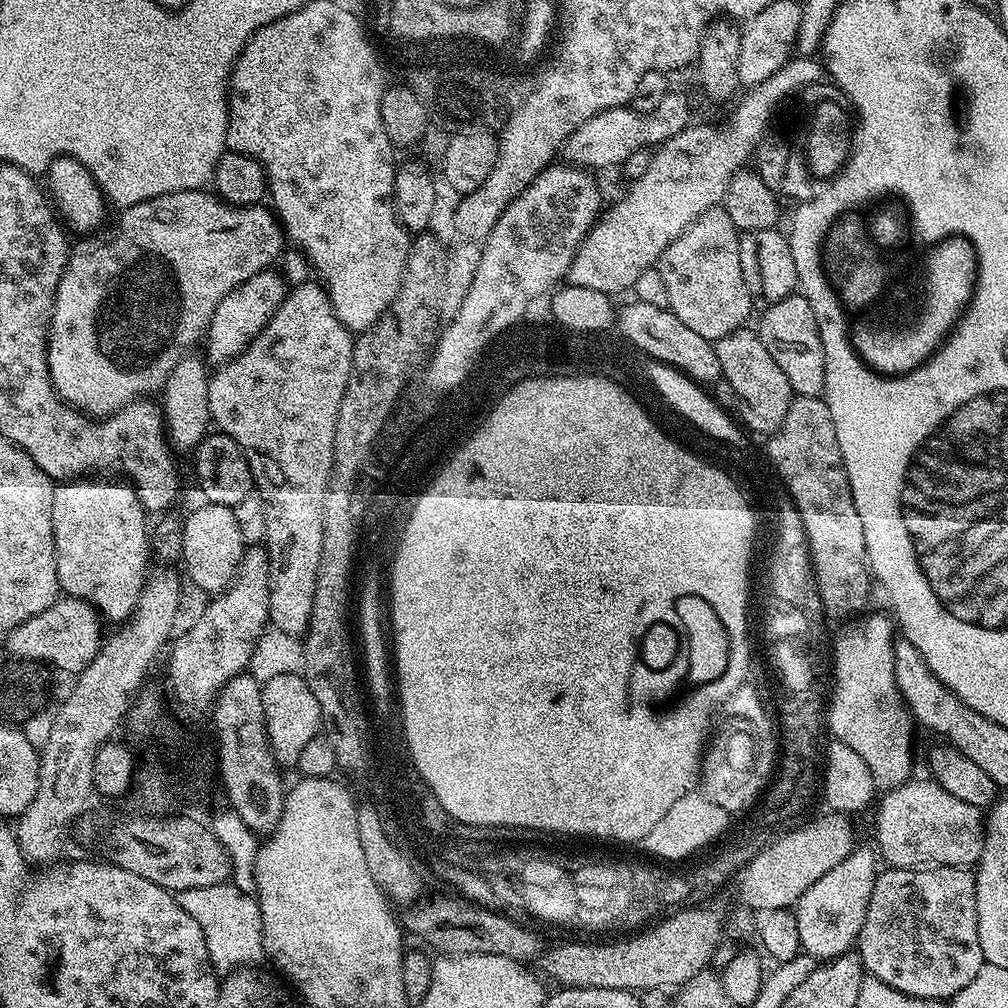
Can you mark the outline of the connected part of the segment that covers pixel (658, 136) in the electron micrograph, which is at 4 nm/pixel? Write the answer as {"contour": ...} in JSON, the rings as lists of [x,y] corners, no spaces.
{"contour":[[[669,90],[653,112],[637,112],[631,106],[623,106],[594,114],[594,118],[582,122],[582,126],[570,134],[562,149],[562,156],[567,163],[589,170],[608,168],[611,164],[620,166],[632,151],[639,147],[659,146],[687,128],[689,123],[687,98],[676,90]]]}

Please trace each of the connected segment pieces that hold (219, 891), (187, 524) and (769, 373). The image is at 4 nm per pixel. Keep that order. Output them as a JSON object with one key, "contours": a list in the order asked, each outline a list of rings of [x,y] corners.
{"contours":[[[[231,882],[202,886],[175,893],[182,910],[189,914],[205,934],[212,965],[222,972],[259,963],[264,953],[264,931],[260,904],[251,893],[238,890]]],[[[207,502],[201,503],[201,508],[196,508],[192,513],[185,515],[184,519],[184,533],[182,534],[182,565],[184,564],[183,571],[186,573],[188,571],[188,576],[193,580],[191,582],[197,589],[200,589],[205,594],[219,594],[224,591],[225,588],[228,587],[229,584],[232,583],[232,579],[236,577],[236,571],[238,570],[238,566],[240,565],[240,560],[244,557],[244,553],[246,551],[246,543],[244,544],[244,532],[240,529],[240,520],[236,517],[238,514],[236,508],[227,508],[226,506],[222,506],[221,504],[210,504]]],[[[745,326],[726,334],[726,338],[715,341],[718,354],[718,366],[723,380],[734,386],[737,401],[744,404],[744,420],[756,432],[771,434],[782,426],[782,418],[786,418],[786,410],[790,410],[790,402],[794,393],[790,382],[786,382],[786,374],[782,374],[778,362],[762,346],[759,331]]]]}

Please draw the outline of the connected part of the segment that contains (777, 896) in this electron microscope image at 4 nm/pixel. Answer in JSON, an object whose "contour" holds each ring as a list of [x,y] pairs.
{"contour":[[[829,811],[827,815],[820,816],[817,820],[812,820],[809,824],[804,824],[801,828],[786,833],[785,836],[777,835],[743,868],[738,876],[738,881],[740,880],[739,903],[743,907],[753,910],[791,909],[796,900],[802,898],[802,894],[806,894],[806,890],[810,890],[810,886],[814,886],[814,882],[818,882],[818,878],[822,878],[822,874],[826,874],[826,870],[838,866],[838,862],[842,862],[842,858],[846,858],[852,853],[854,847],[852,824],[848,821],[851,819],[847,815],[834,811]]]}

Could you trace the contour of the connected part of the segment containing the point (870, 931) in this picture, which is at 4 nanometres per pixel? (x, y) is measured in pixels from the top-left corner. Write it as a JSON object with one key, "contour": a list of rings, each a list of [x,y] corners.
{"contour":[[[942,866],[941,868],[890,868],[885,867],[877,871],[874,882],[874,894],[870,894],[870,906],[866,906],[866,918],[862,922],[862,930],[858,934],[855,947],[865,973],[871,979],[886,982],[894,990],[898,990],[907,996],[917,996],[923,1000],[951,1001],[958,990],[962,990],[969,982],[974,982],[978,970],[982,970],[985,964],[982,954],[982,942],[978,942],[978,910],[976,909],[976,878],[967,868],[955,868],[954,866]]]}

